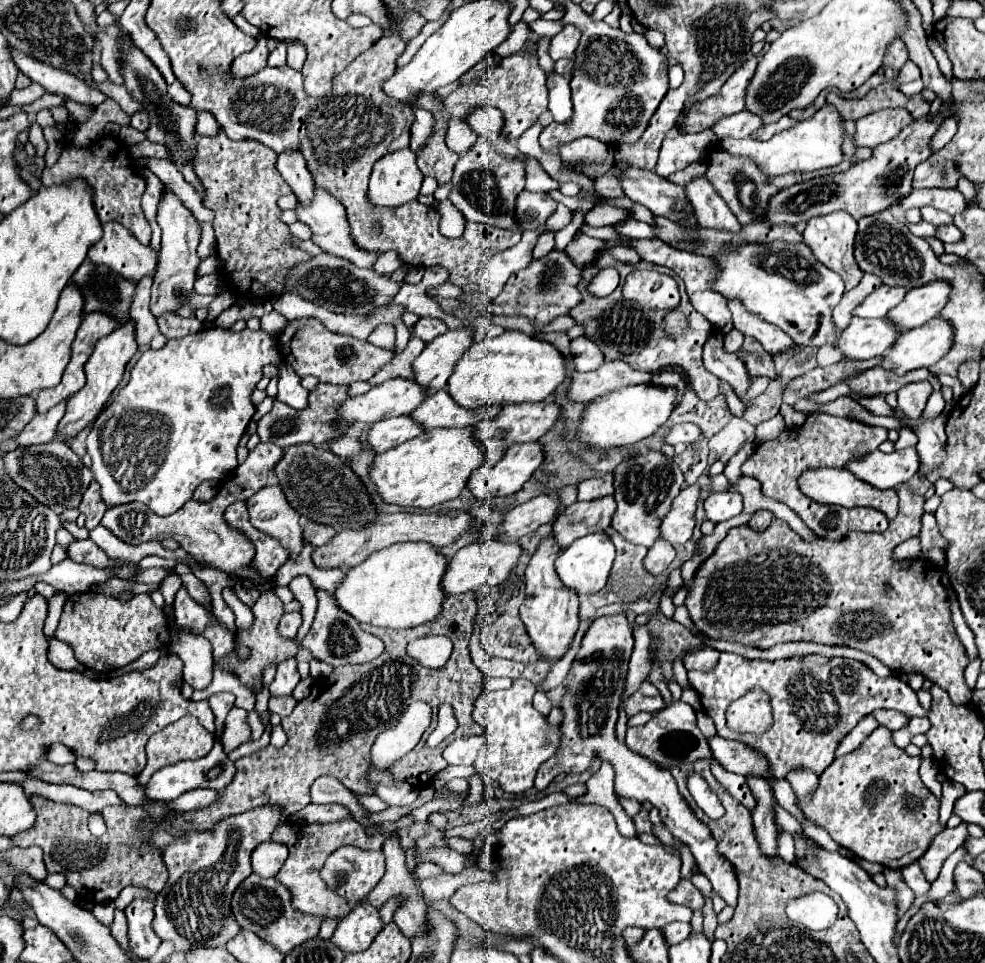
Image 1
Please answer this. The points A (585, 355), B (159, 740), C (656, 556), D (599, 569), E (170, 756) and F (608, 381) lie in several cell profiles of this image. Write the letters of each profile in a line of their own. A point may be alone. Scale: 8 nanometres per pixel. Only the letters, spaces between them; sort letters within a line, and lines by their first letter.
A
B E
C
D
F

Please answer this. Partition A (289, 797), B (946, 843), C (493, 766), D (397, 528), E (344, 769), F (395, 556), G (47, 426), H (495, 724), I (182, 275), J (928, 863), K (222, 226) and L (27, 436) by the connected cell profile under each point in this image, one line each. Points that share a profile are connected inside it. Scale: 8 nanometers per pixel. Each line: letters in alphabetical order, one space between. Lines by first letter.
A E
B J
C H
D
F
G L
I
K

